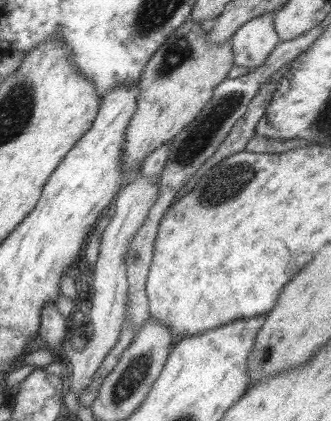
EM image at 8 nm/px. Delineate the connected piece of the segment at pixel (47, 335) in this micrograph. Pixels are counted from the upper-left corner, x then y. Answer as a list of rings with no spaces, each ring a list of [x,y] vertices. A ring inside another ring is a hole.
[[[53,302],[43,304],[39,318],[37,339],[45,346],[49,346],[50,351],[55,348],[60,350],[61,342],[65,340],[65,332],[67,332],[68,324],[65,323],[67,318],[58,312]]]

